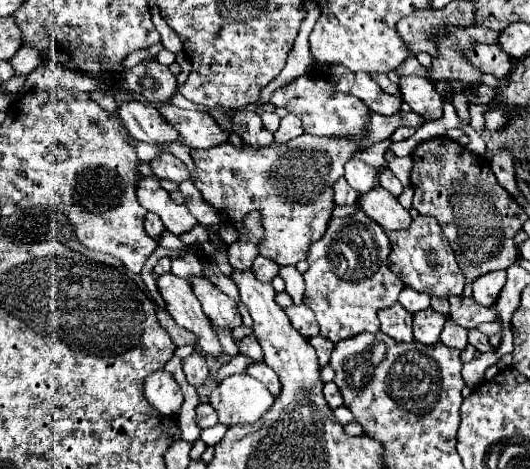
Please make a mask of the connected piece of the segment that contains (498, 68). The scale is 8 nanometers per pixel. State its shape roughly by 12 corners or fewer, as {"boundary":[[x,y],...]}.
{"boundary":[[475,45],[467,57],[483,73],[507,75],[509,55],[497,45]]}

